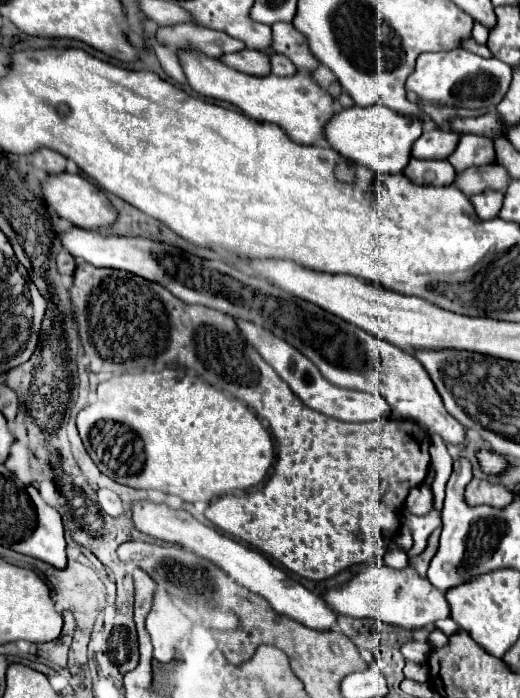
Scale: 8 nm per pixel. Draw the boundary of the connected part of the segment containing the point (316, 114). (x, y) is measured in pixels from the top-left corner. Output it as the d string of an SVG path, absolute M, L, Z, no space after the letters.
M178 52L178 58L188 84L200 96L230 102L252 120L276 124L298 144L316 144L318 140L322 140L322 128L336 112L332 108L334 100L304 72L296 72L294 76L286 78L278 78L272 74L258 78L228 68L220 58L212 60L210 56L200 56L200 52Z

